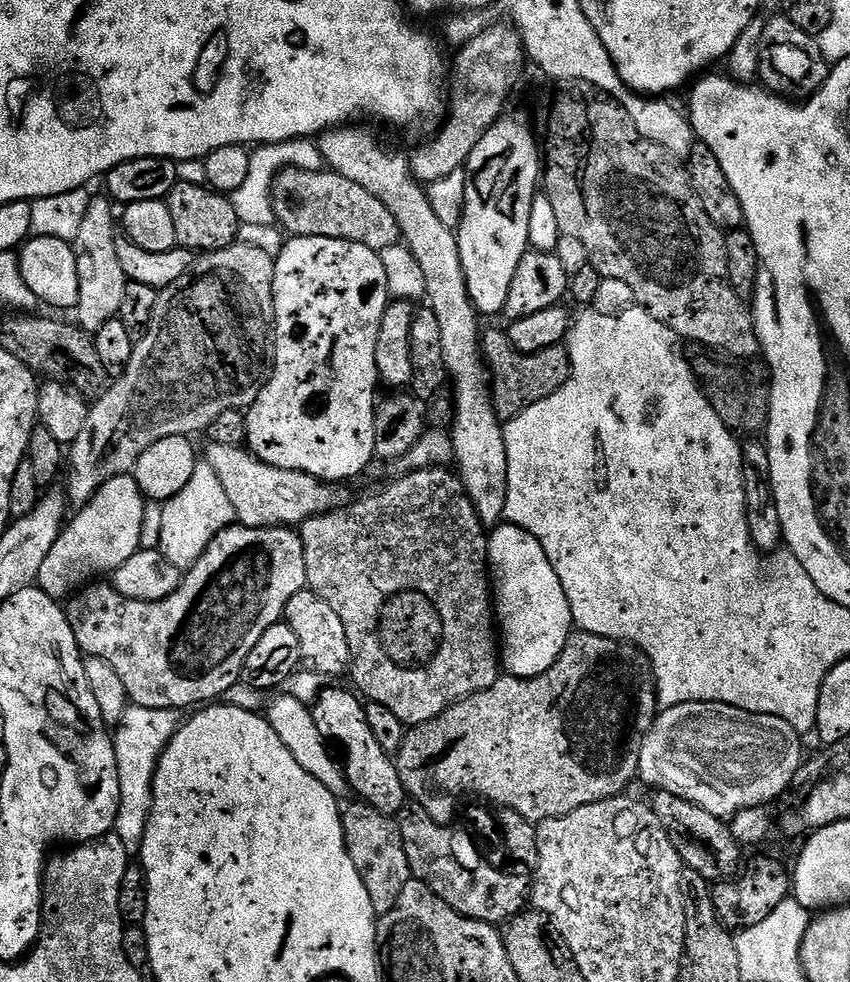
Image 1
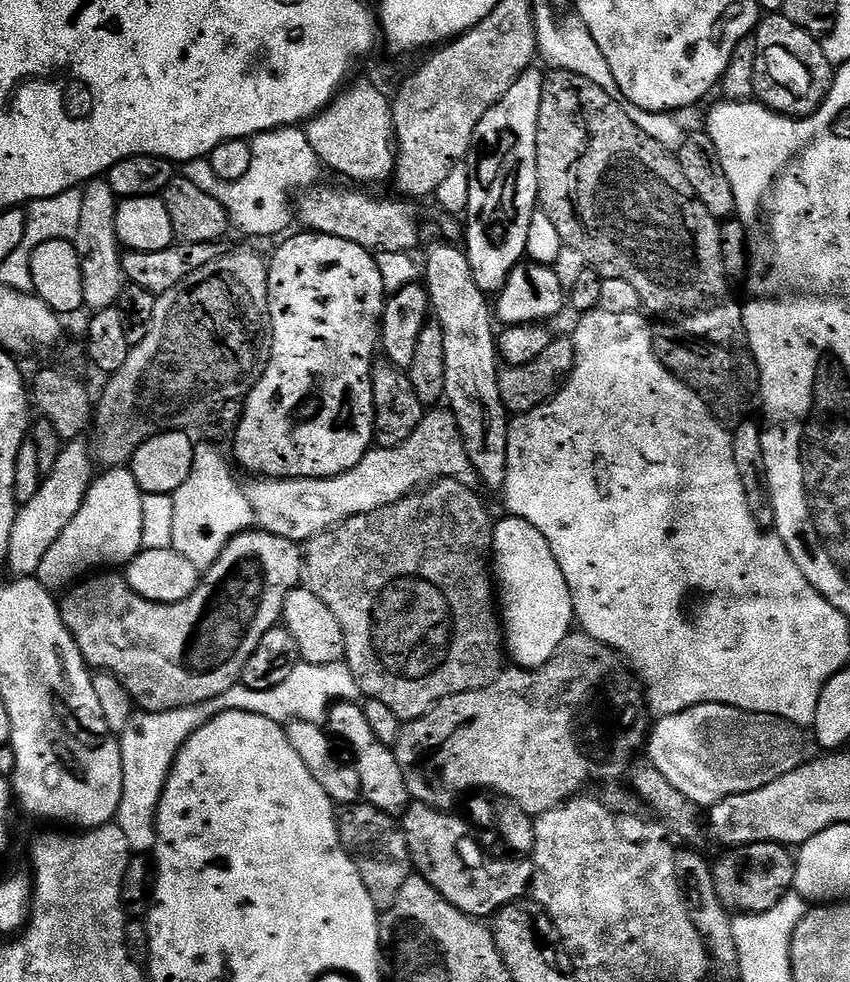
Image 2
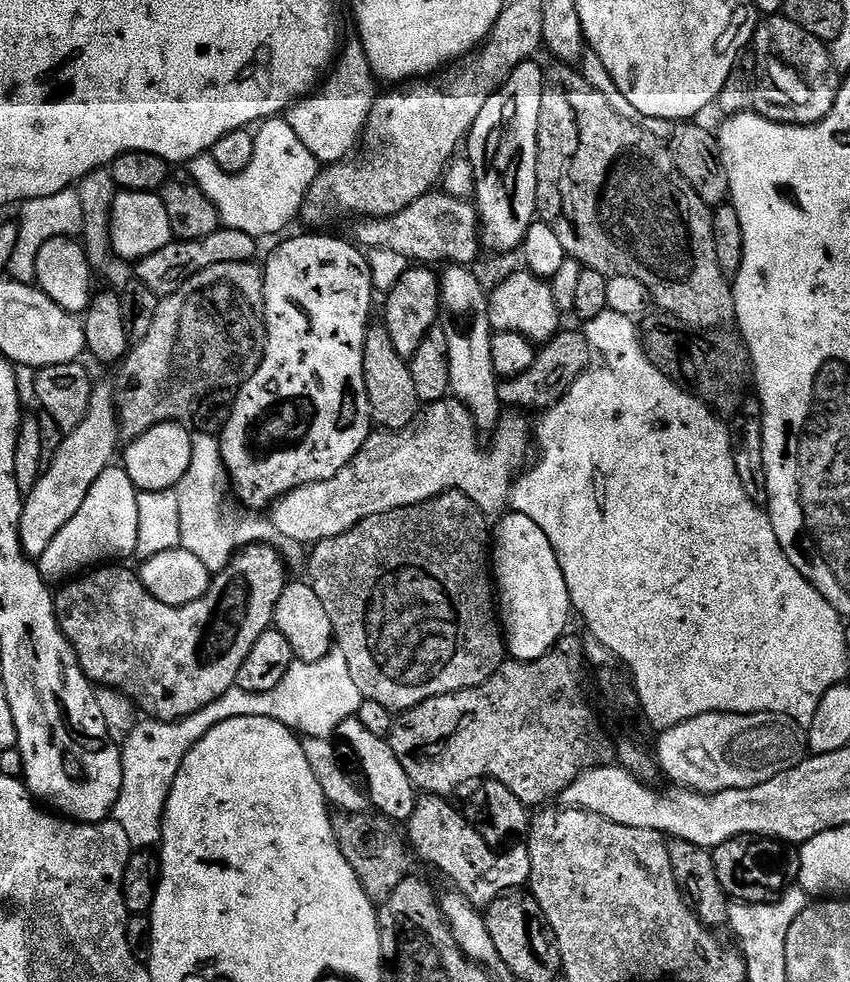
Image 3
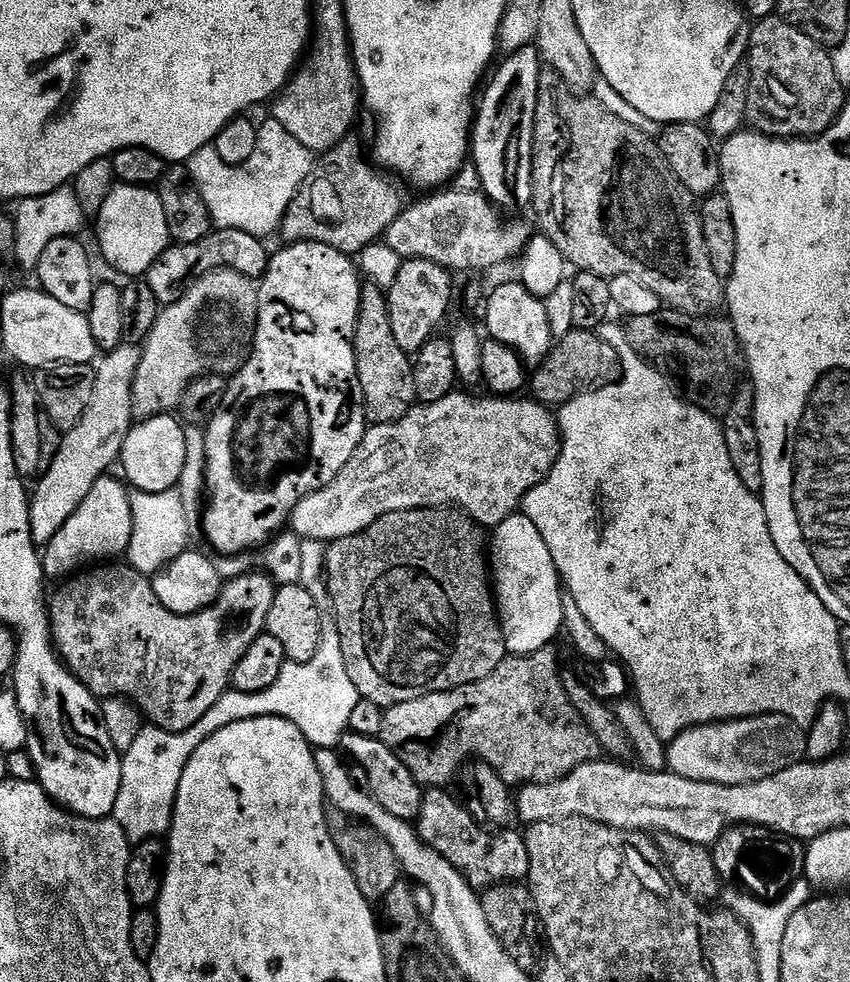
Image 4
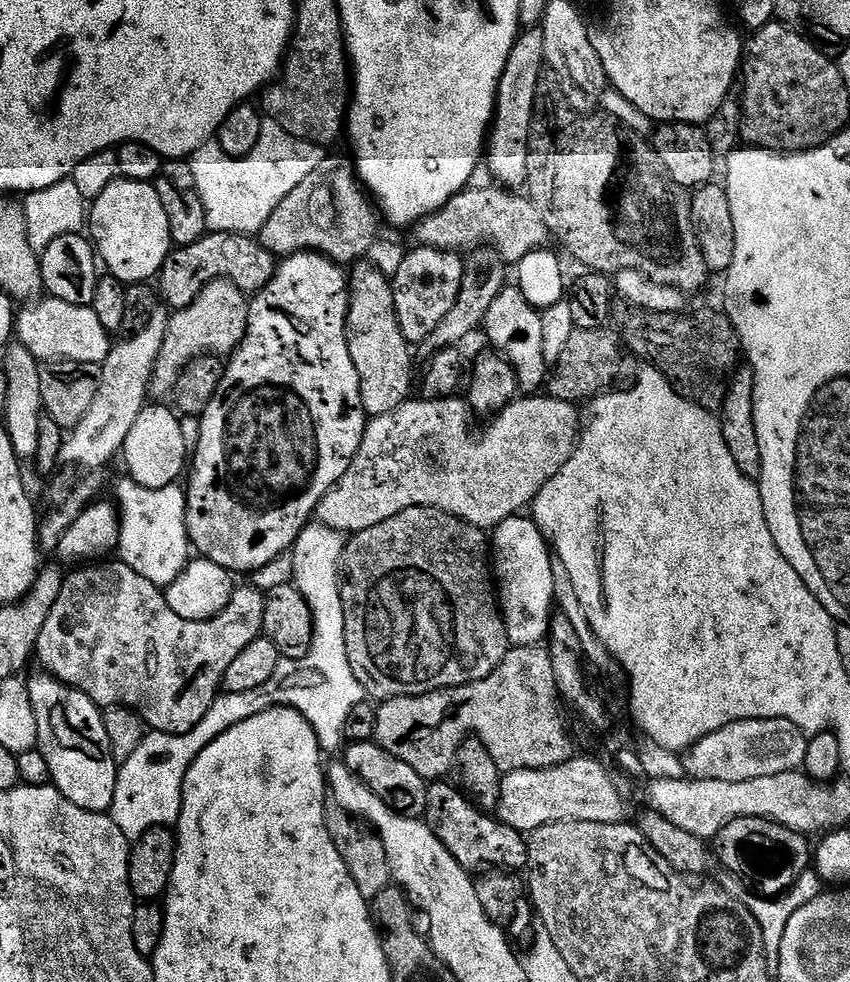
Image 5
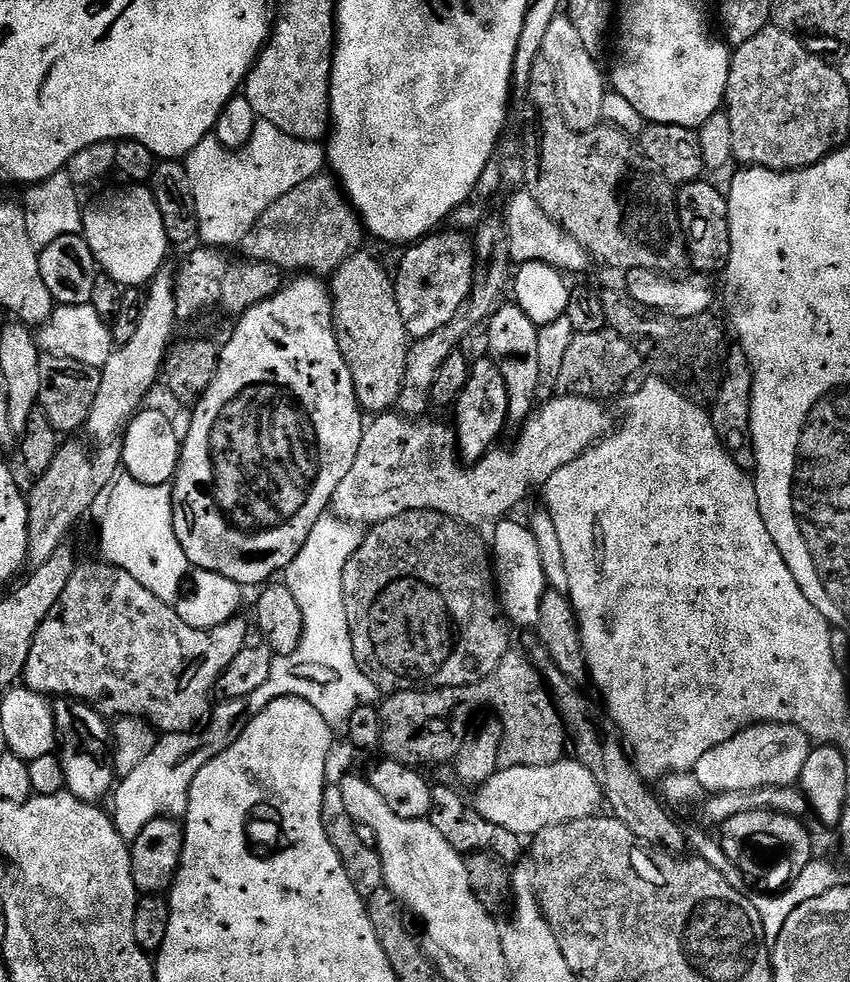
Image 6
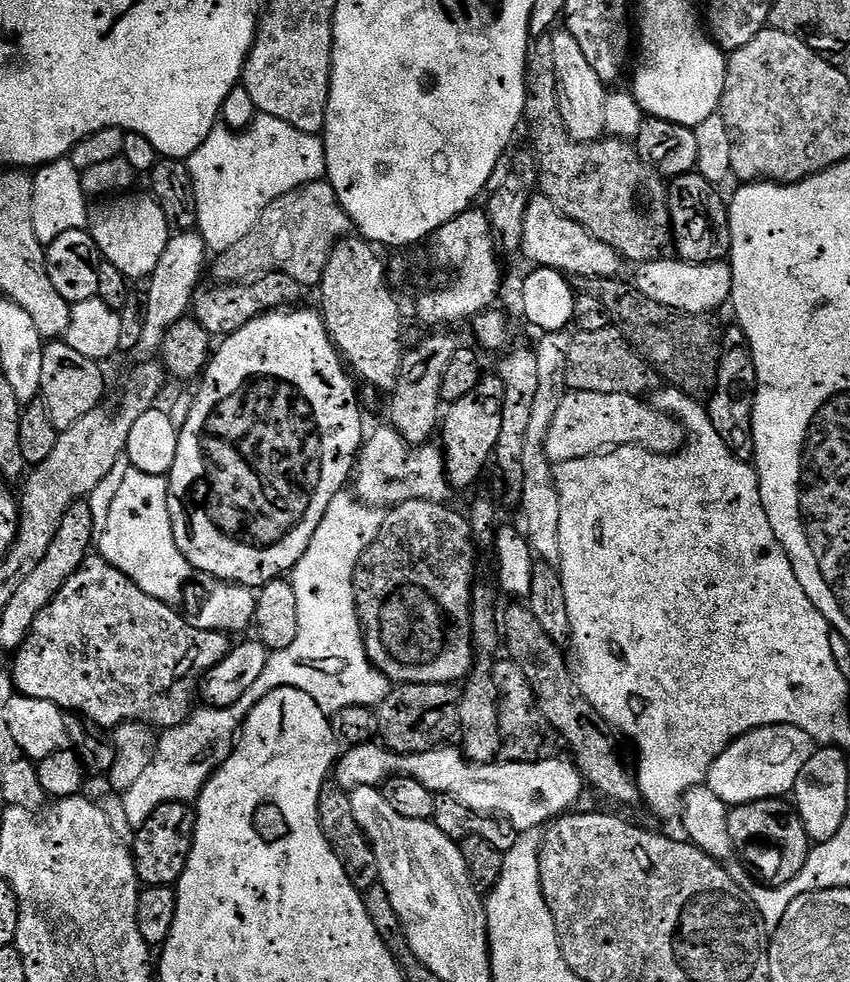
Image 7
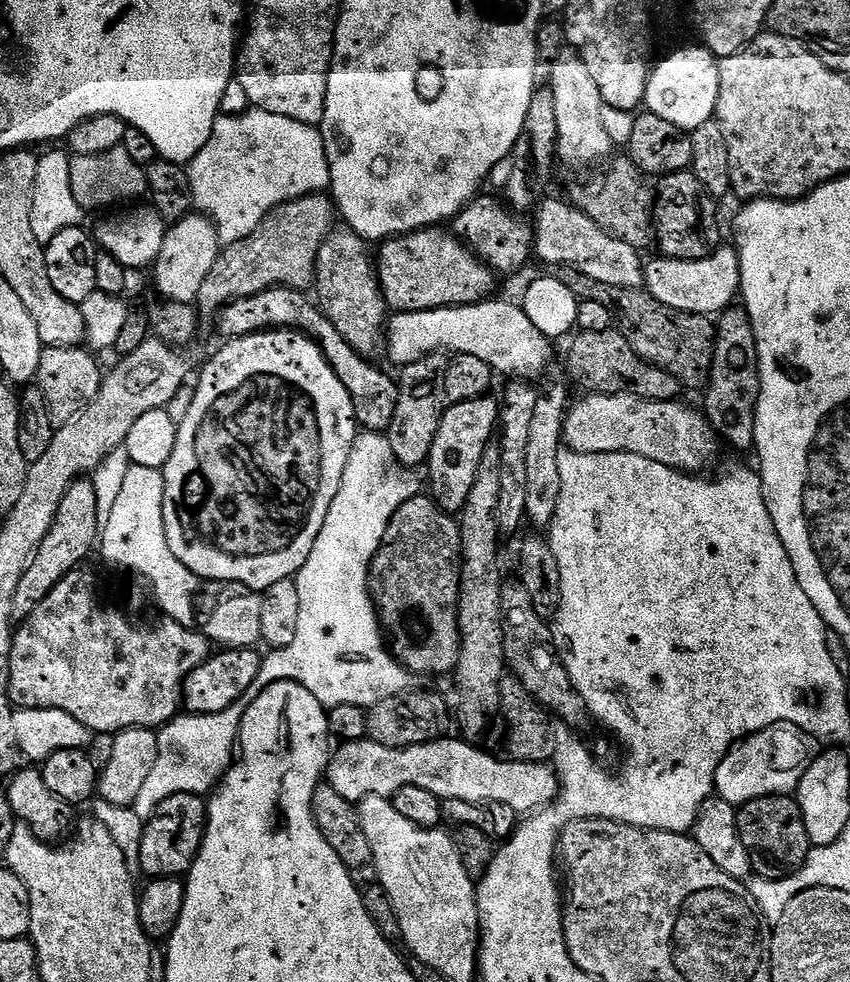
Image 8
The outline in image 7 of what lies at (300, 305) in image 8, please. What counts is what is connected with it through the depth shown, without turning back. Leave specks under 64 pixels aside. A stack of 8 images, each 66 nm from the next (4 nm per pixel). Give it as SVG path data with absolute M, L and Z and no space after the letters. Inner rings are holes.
M267 272L265 276L257 276L251 282L242 284L217 283L216 288L201 287L194 297L194 318L214 338L223 338L234 334L246 322L266 312L287 309L301 303L300 295L305 295L305 288L290 274L285 272Z

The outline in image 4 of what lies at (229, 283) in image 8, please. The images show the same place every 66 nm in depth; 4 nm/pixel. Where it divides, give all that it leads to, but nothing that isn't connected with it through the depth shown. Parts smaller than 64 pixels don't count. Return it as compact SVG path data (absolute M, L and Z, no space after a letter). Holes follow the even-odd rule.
M350 134L331 152L323 153L324 165L313 167L306 182L298 190L298 194L290 202L286 214L282 218L278 232L285 236L288 244L325 244L345 256L355 257L367 247L377 243L387 233L401 212L406 207L406 199L400 193L400 188L364 153L364 144Z

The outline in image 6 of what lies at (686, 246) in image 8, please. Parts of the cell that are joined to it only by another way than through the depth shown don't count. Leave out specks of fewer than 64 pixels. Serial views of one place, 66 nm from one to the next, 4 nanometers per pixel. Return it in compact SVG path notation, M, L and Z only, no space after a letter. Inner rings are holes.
M701 178L689 184L679 185L676 201L682 222L684 237L688 239L688 259L691 267L700 274L723 273L730 258L730 218L728 217L728 197L708 181Z

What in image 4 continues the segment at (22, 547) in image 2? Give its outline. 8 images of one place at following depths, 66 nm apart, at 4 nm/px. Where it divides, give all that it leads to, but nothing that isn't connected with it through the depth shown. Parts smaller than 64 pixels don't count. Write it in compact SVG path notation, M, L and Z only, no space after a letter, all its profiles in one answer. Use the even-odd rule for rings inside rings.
M125 342L107 353L103 357L104 361L101 359L95 365L94 398L90 406L86 406L82 422L78 422L74 430L63 433L54 462L43 469L42 475L35 481L36 492L34 488L30 496L30 534L32 541L38 546L46 546L52 541L54 534L58 534L58 530L62 530L62 526L70 522L70 514L74 514L74 510L82 506L86 494L94 490L94 482L105 476L112 463L115 465L119 461L120 451L134 423L132 387L140 353L141 349L137 345Z

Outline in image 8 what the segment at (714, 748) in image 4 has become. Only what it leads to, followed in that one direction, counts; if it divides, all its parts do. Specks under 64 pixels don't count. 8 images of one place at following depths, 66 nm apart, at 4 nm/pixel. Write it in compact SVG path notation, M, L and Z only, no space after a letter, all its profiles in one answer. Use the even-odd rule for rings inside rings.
M775 724L747 736L728 751L718 766L715 795L739 806L763 796L787 796L795 793L810 763L809 737L798 726Z

